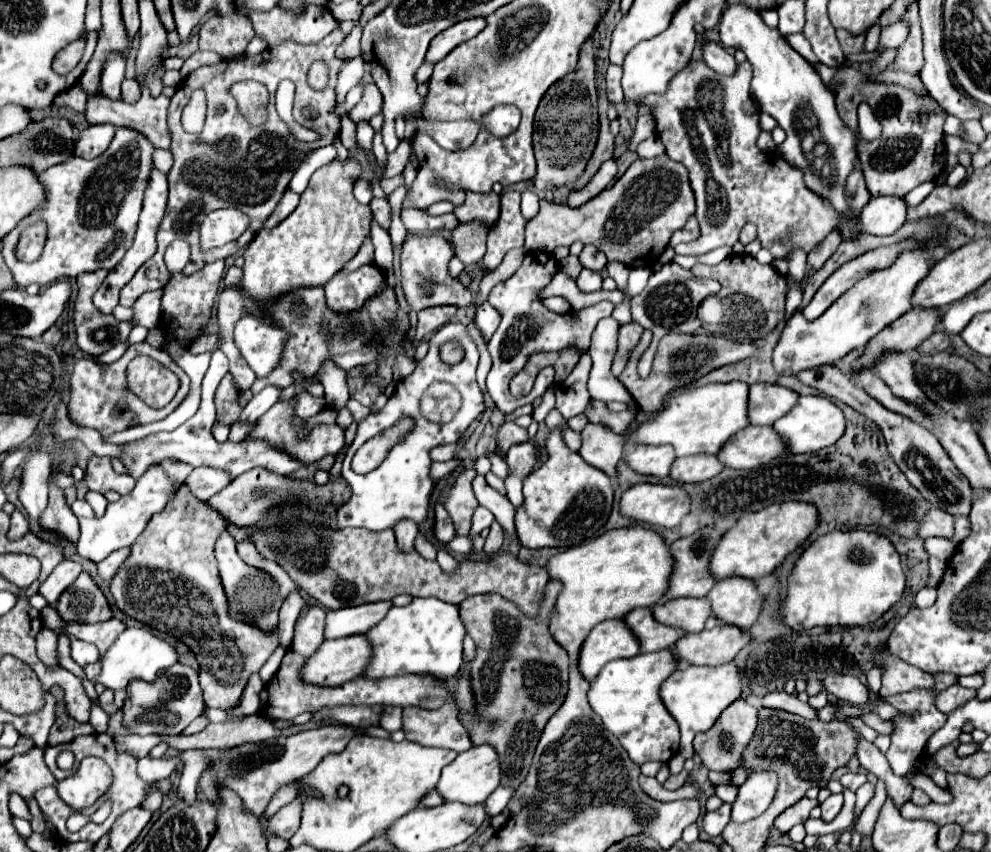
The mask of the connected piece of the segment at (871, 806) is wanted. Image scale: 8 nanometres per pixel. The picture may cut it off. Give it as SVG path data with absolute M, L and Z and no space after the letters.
M879 780L879 782L877 782L877 792L875 792L873 800L867 804L867 808L865 808L863 814L857 818L857 824L855 824L855 828L857 828L857 832L859 832L861 836L871 836L873 824L875 824L875 820L877 820L877 812L879 812L879 808L883 806L883 802L885 802L885 784Z

